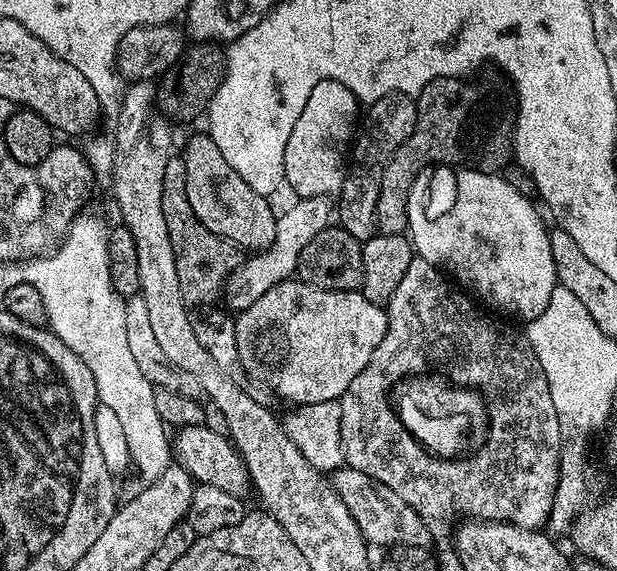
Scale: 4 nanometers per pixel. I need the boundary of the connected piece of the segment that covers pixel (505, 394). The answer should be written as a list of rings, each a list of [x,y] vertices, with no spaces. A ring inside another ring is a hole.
[[[418,255],[412,256],[401,284],[385,306],[387,334],[381,343],[377,343],[377,351],[373,351],[369,363],[365,363],[361,375],[349,383],[339,398],[344,462],[346,468],[361,471],[377,483],[385,483],[385,487],[397,491],[397,495],[401,495],[401,499],[405,499],[405,503],[409,503],[409,507],[413,507],[413,511],[417,511],[421,519],[432,527],[443,525],[446,521],[454,522],[460,517],[506,521],[508,525],[522,529],[542,530],[551,518],[564,443],[557,407],[553,407],[553,395],[549,395],[549,379],[545,379],[545,371],[541,371],[541,363],[526,336],[520,330],[518,333],[515,329],[498,325],[478,307],[458,284],[448,280],[439,266],[431,265]],[[428,371],[442,375],[453,385],[462,385],[483,394],[491,430],[487,432],[487,441],[477,452],[462,459],[437,457],[423,448],[401,423],[389,394],[406,377],[423,375]]]

